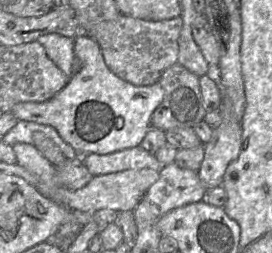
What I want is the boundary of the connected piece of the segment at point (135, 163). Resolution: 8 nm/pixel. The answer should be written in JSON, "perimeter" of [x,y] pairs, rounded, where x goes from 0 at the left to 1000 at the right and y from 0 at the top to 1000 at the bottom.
{"perimeter":[[[518,577],[397,609],[316,609],[298,628],[342,696],[526,664],[588,680],[603,660],[570,613],[551,609]]]}

